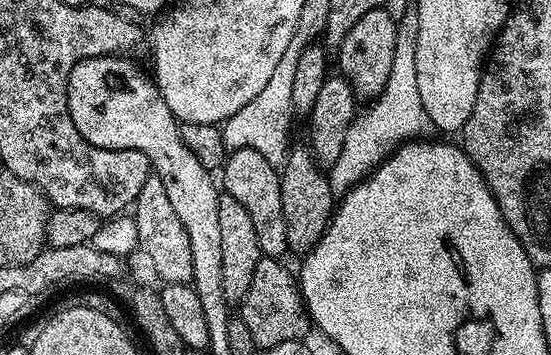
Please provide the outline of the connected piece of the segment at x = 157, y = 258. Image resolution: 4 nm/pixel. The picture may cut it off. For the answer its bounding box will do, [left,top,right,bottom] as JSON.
[133,173,193,283]

